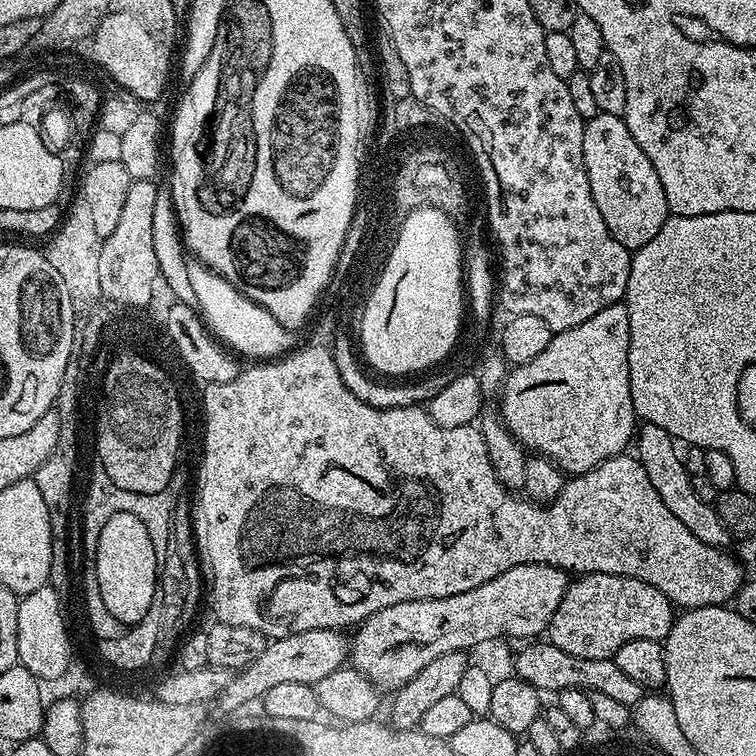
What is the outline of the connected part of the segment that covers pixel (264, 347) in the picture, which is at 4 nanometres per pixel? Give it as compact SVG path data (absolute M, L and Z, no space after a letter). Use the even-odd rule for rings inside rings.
M189 258L186 262L186 274L190 274L190 286L194 289L195 307L209 332L227 346L233 353L244 356L256 356L257 361L280 358L297 347L293 329L282 326L274 314L258 306L246 294L242 294L226 278L211 272L202 261ZM241 352L241 353L240 353ZM244 355L244 356L243 356Z

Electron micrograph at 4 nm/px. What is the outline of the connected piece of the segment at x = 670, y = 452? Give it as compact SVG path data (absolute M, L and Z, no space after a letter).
M644 422L635 429L634 455L646 470L654 490L658 490L662 506L666 506L666 510L670 510L670 514L674 514L674 518L678 518L678 522L682 522L682 526L686 526L686 530L694 534L694 538L706 542L706 546L727 549L733 543L732 535L726 530L726 526L722 526L722 518L718 518L715 507L704 504L702 498L694 494L692 477L684 468L681 449L676 447L678 444L674 437L658 426Z

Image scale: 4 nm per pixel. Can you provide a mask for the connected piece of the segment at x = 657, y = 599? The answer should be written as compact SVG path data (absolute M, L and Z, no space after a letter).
M586 572L577 575L569 583L566 594L562 594L546 636L558 650L566 650L566 654L607 660L615 657L618 646L626 646L634 638L663 641L673 619L674 605L662 590L633 576Z

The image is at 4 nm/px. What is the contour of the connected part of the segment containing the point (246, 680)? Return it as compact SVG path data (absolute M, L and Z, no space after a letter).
M327 628L326 630L306 630L302 634L284 636L280 640L272 640L253 664L239 669L232 681L218 697L218 705L224 712L236 712L247 706L251 700L259 701L270 690L270 686L278 686L281 682L302 682L315 686L326 674L334 674L334 670L345 667L350 656L350 640L343 631Z

